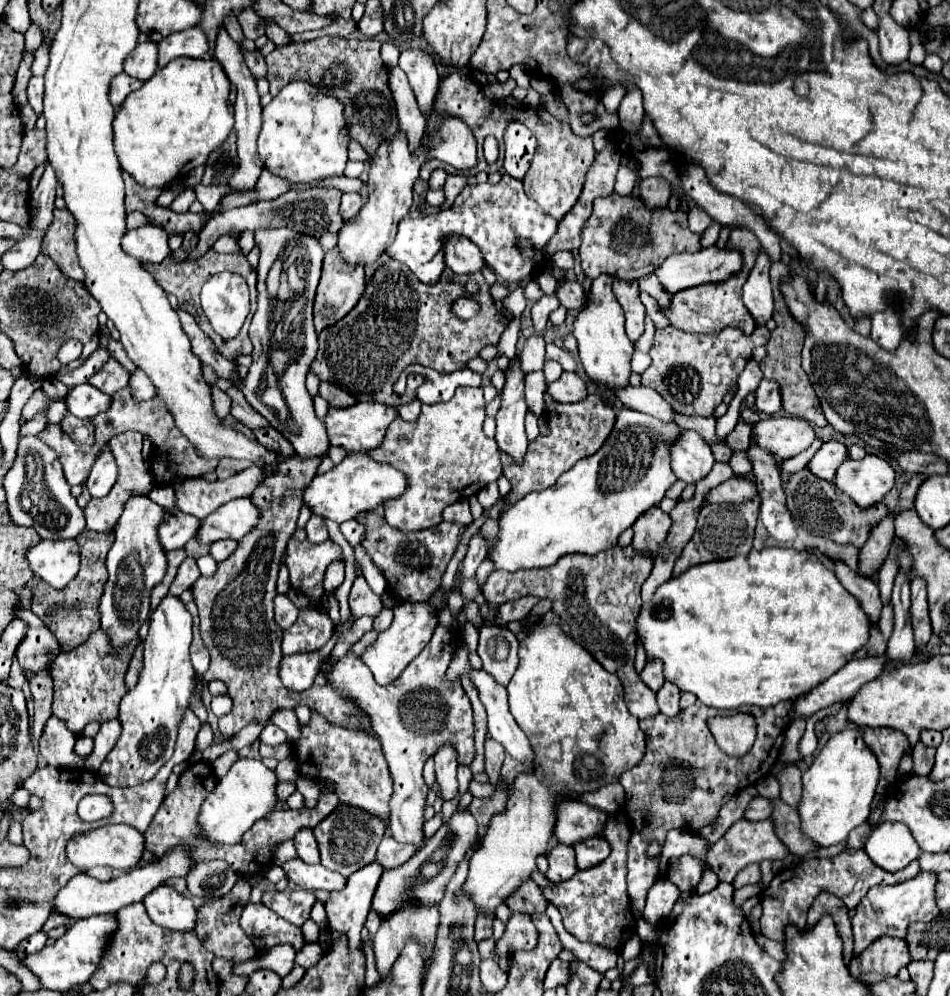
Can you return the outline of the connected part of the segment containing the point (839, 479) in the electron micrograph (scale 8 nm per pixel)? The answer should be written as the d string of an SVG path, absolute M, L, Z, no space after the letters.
M866 454L862 460L846 460L836 470L834 486L850 496L860 508L870 508L892 490L894 468L876 454Z

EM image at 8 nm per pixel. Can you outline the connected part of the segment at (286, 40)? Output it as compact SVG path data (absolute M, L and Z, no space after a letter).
M266 20L266 36L268 36L268 40L272 40L276 46L282 46L282 44L290 44L290 42L292 42L292 38L290 38L278 24L274 24L272 20Z

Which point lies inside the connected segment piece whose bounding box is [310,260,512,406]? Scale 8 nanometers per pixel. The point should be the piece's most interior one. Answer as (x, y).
(399, 321)

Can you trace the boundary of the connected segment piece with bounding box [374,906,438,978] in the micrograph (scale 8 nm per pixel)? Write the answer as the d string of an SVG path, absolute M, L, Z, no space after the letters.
M408 906L404 910L398 910L396 914L392 914L390 918L382 920L380 930L374 938L374 956L376 956L376 966L378 966L378 974L380 978L386 978L386 974L390 974L394 962L398 960L398 954L402 954L402 946L406 944L408 938L418 940L420 944L424 944L426 953L425 958L428 960L432 954L432 946L434 946L434 938L436 938L436 928L438 928L438 908L414 908Z

